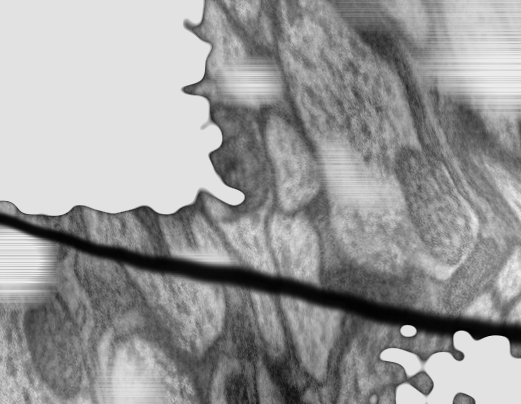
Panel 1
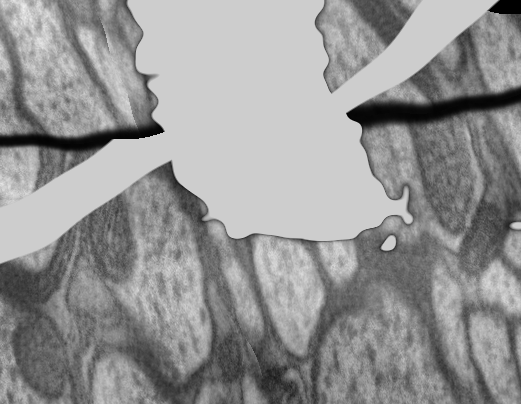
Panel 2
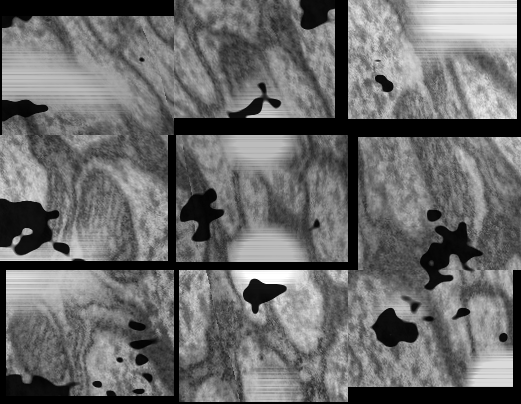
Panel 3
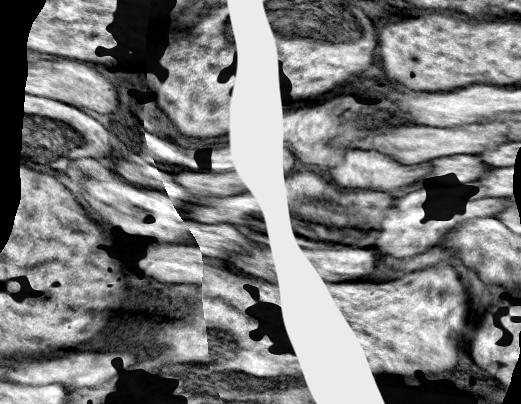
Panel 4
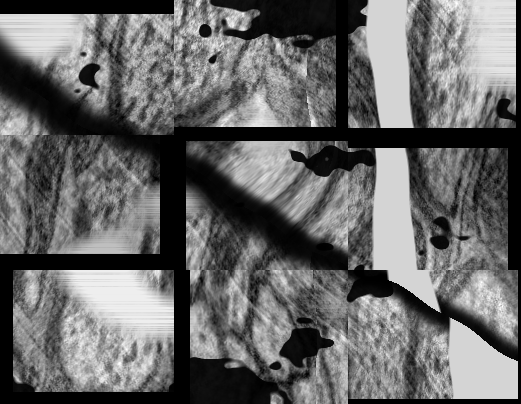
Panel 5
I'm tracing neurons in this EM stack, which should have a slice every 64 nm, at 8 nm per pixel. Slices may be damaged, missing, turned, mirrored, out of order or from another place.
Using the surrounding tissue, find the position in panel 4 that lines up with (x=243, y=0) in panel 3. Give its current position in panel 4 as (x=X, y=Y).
(x=417, y=240)

